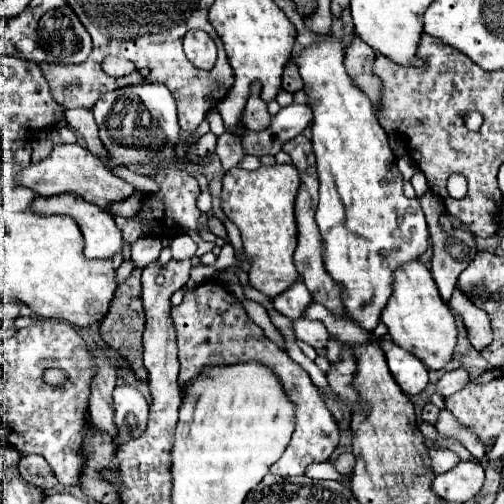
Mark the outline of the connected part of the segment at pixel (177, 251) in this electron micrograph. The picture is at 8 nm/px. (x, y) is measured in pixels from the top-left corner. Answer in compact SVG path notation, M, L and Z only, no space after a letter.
M179 234L177 238L173 238L171 242L171 254L173 254L173 260L187 260L187 258L193 258L195 256L195 242L187 236L187 234Z

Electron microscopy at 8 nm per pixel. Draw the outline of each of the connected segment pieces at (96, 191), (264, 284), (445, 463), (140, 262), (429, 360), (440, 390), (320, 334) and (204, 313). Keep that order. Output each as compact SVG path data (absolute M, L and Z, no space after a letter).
M57 144L45 160L29 164L17 176L13 176L13 180L15 180L15 186L29 188L37 196L53 196L53 194L71 192L71 194L79 194L81 198L85 198L101 208L105 208L109 202L123 200L135 192L135 188L131 184L127 184L119 176L111 174L97 156L93 156L87 148L83 148L79 144Z
M293 164L259 166L257 170L231 168L223 176L223 212L239 228L245 256L249 258L249 284L273 298L281 294L299 274L293 266L297 246L295 228L295 194L299 188L299 172Z
M429 448L429 458L431 458L431 472L433 474L445 474L449 472L451 468L455 468L461 460L455 452L451 450L435 450L435 448Z
M143 236L131 244L131 260L135 268L145 268L153 264L163 250L163 244L155 236Z
M411 260L407 266L395 268L393 294L381 312L381 322L389 328L391 340L419 356L429 370L441 370L451 360L453 346L457 340L457 326L453 312L443 304L439 290L429 274L429 268L421 260Z
M457 368L457 370L451 370L451 372L445 372L441 376L441 380L437 382L437 394L439 396L451 396L455 394L457 390L461 390L465 384L469 382L469 374L465 368Z
M297 318L297 320L291 320L291 328L293 328L293 334L295 334L297 340L313 346L315 350L325 348L329 332L323 326L323 322L307 320L307 318Z
M207 280L187 290L183 302L171 308L171 320L177 332L179 346L179 384L189 384L191 380L195 380L197 374L205 372L205 366L211 368L217 364L237 362L259 362L281 380L287 398L295 404L295 432L287 450L271 468L271 474L277 474L281 478L299 476L305 474L305 468L309 464L327 462L331 458L333 450L339 444L339 428L325 404L323 394L311 382L309 374L297 362L293 362L285 350L277 348L277 344L273 344L255 322L247 318L239 300L229 290L225 290L223 284Z

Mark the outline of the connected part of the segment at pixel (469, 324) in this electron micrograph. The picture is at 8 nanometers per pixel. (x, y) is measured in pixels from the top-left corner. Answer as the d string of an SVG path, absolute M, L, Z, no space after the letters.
M455 290L451 296L451 310L457 312L467 328L469 334L469 342L475 346L475 350L485 348L491 342L491 324L489 324L489 316L477 308L465 294L463 290Z

